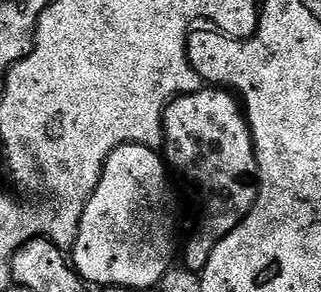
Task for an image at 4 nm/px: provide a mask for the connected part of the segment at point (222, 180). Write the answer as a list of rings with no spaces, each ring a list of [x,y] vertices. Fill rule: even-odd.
[[[204,87],[198,93],[176,97],[164,109],[164,144],[162,146],[162,153],[166,158],[167,164],[174,170],[175,176],[177,173],[192,188],[192,193],[196,196],[196,217],[200,222],[197,223],[196,230],[193,231],[192,238],[188,241],[188,246],[185,249],[183,246],[182,257],[184,253],[184,261],[182,261],[182,265],[185,269],[201,274],[217,243],[226,235],[230,235],[230,231],[234,231],[234,227],[238,227],[238,223],[242,223],[242,219],[252,210],[256,202],[256,187],[258,184],[256,179],[256,152],[254,151],[254,143],[252,142],[252,132],[248,126],[248,118],[244,115],[241,102],[233,94],[229,93],[227,89],[219,87]]]

